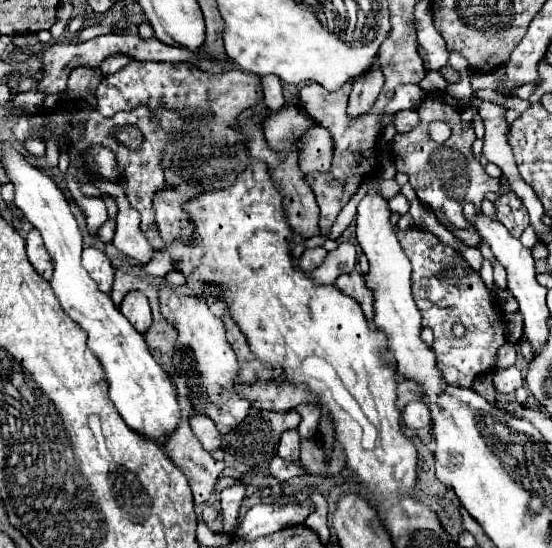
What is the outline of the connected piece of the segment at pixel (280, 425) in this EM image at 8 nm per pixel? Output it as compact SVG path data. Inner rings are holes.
M251 408L247 418L235 430L231 430L229 434L221 434L217 430L217 426L209 418L203 418L201 414L191 414L189 420L191 422L195 420L195 436L199 438L199 442L203 444L203 448L207 452L215 452L217 448L223 448L225 452L229 452L239 462L243 462L243 464L247 464L251 468L267 468L271 464L271 460L277 456L277 446L279 446L281 434L287 432L287 430L295 430L299 426L299 422L301 422L301 416L295 410L263 412L263 410Z

